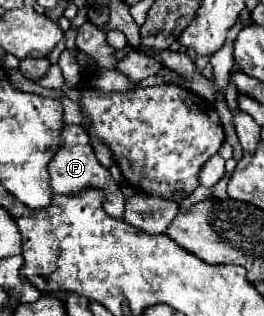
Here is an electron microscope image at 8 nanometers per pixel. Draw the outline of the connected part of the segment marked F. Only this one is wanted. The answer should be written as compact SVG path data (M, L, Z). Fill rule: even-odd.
M65 125L63 127L63 147L59 149L59 153L51 159L49 163L49 175L51 175L51 187L53 193L61 193L61 195L77 195L85 189L103 189L107 193L107 213L115 219L123 219L125 213L125 195L121 191L121 187L115 183L115 179L111 177L109 169L105 169L95 153L93 147L89 143L89 135L81 125Z

